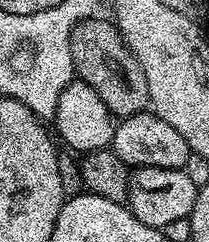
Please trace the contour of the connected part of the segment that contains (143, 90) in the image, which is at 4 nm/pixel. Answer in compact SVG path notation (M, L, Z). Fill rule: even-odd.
M95 16L78 23L70 31L70 47L75 75L96 88L100 100L104 100L115 119L141 114L147 109L150 97L148 80L144 80L144 68L140 68L136 56L124 44L122 34L113 21L106 19L105 22L102 16Z

